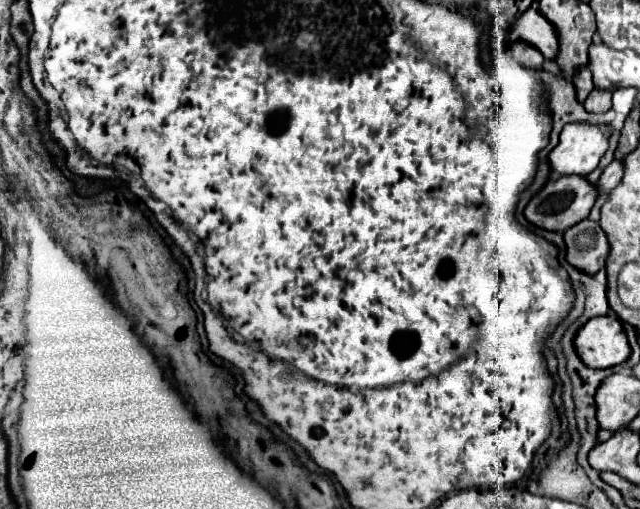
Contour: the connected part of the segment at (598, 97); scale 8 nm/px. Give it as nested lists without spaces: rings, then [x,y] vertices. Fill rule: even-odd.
[[[593,90],[587,100],[585,100],[585,110],[589,112],[595,112],[595,114],[603,114],[607,110],[613,108],[613,102],[611,102],[611,92],[607,94],[605,90]]]

